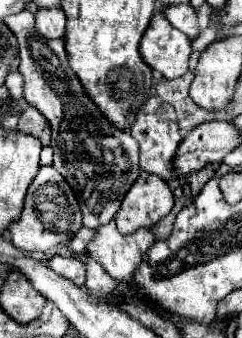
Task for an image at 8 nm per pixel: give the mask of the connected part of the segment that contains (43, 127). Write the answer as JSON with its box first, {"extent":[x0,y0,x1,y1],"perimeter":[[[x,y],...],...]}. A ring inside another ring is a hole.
{"extent":[18,107,50,147],"perimeter":[[[26,107],[26,111],[20,115],[18,131],[38,137],[44,147],[50,145],[50,125],[46,123],[46,117],[42,117],[40,111],[34,111],[34,107]]]}

